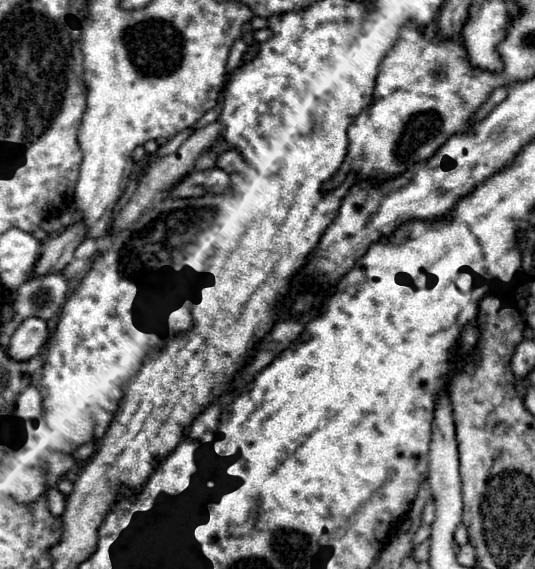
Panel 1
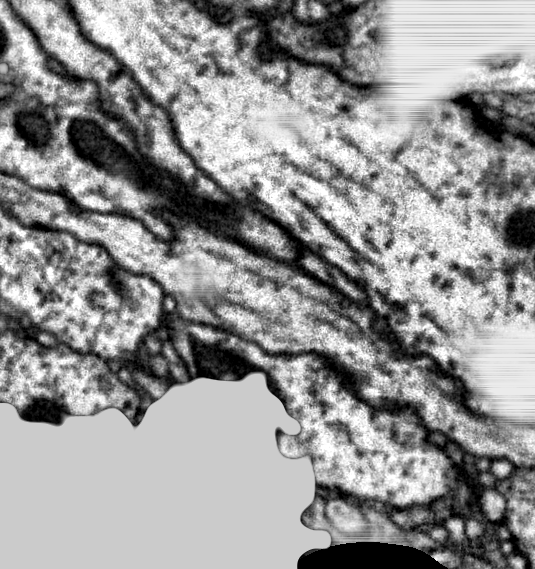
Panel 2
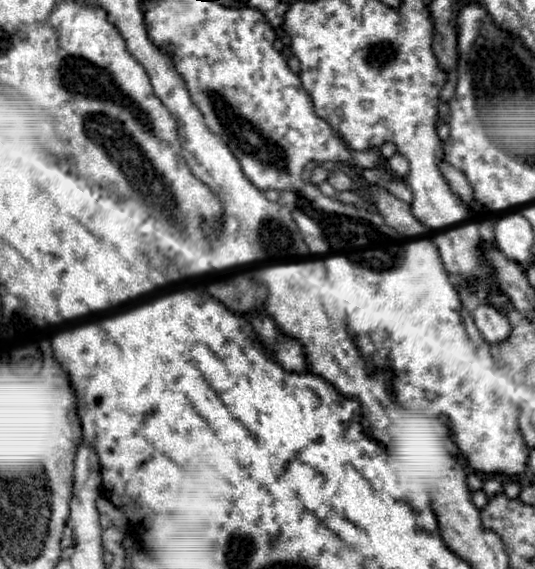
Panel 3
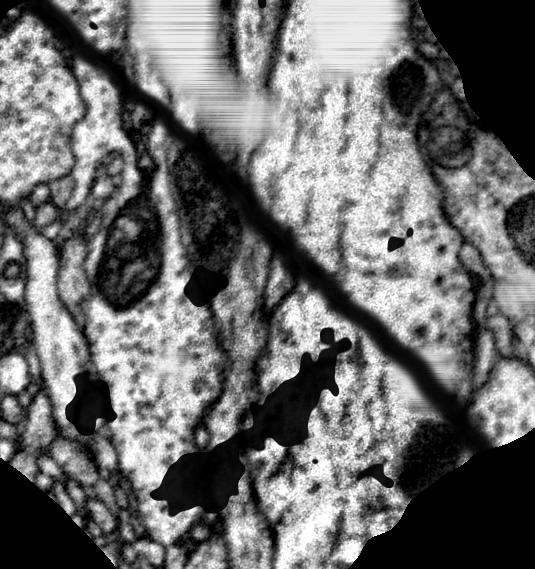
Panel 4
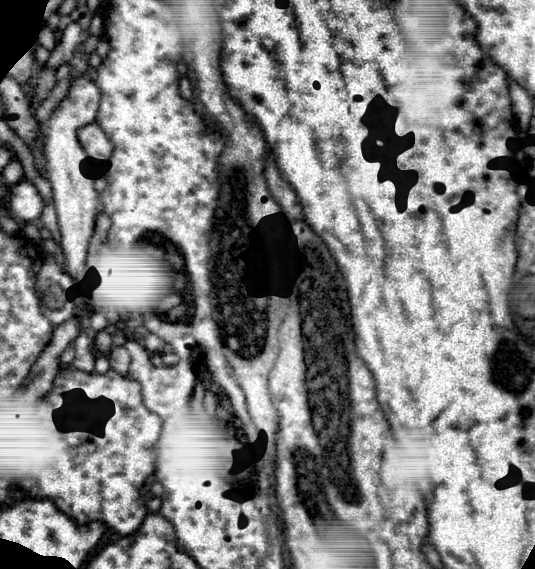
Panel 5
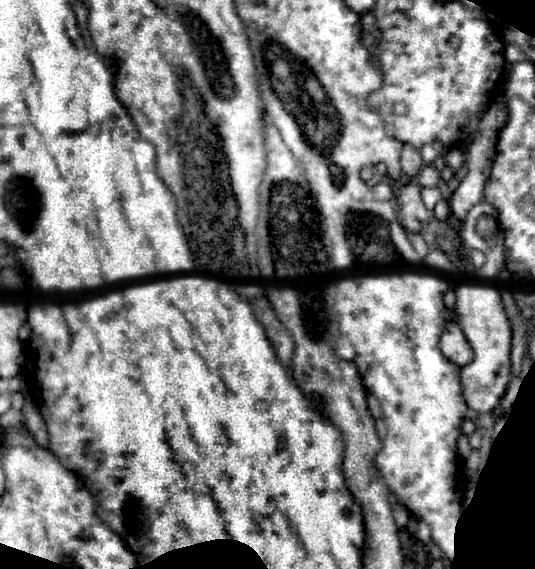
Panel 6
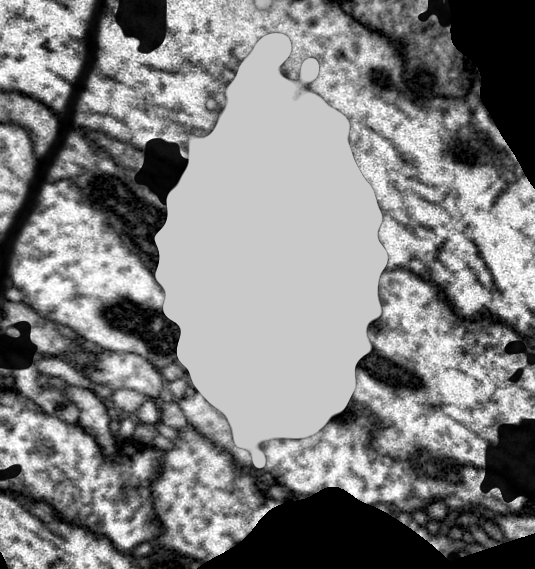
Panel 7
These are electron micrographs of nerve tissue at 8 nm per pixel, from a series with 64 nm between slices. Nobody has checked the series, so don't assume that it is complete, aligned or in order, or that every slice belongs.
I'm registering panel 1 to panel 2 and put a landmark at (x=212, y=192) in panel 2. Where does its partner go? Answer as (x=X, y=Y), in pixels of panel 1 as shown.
(x=359, y=244)

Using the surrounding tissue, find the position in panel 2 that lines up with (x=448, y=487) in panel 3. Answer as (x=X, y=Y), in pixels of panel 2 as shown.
(x=489, y=440)

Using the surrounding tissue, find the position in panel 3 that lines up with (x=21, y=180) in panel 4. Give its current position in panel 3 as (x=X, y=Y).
(x=394, y=121)

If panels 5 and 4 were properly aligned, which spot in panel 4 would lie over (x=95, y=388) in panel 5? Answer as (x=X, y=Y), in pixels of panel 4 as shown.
(x=29, y=166)

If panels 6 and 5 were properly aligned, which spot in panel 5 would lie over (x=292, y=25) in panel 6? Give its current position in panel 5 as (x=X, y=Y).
(x=225, y=509)

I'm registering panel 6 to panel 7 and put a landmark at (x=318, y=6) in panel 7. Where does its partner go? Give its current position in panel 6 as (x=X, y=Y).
(x=44, y=350)

